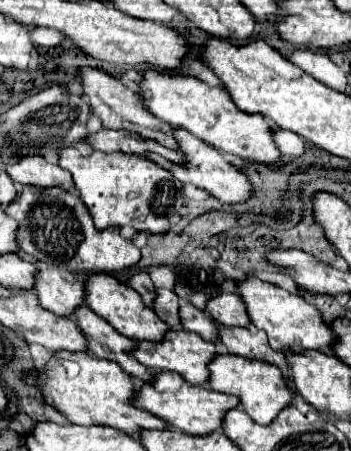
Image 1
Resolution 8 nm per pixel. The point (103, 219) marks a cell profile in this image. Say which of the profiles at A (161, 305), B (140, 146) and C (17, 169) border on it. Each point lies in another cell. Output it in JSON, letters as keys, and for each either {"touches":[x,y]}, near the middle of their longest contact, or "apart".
{"A":"apart","B":{"touches":[118,151]},"C":{"touches":[69,173]}}

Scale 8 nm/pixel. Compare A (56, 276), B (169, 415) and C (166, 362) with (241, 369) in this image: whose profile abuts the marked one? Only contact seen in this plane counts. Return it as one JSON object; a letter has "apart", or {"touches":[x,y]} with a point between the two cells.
{"A":"apart","B":{"touches":[224,393]},"C":{"touches":[207,368]}}

